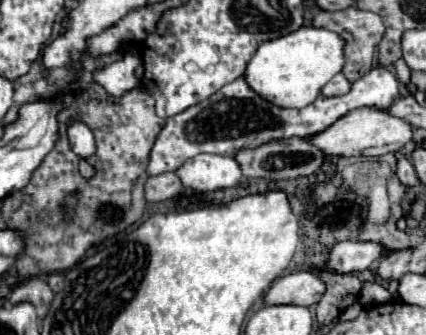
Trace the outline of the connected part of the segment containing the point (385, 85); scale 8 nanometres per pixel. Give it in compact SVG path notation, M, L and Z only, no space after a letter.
M374 67L362 79L354 81L350 91L340 97L318 97L314 103L304 109L282 109L260 95L256 95L244 81L244 77L228 83L220 91L216 91L210 99L188 107L186 111L166 119L166 125L156 137L156 143L150 151L148 175L160 175L168 171L176 171L186 159L192 159L200 153L220 153L220 155L236 155L236 151L244 147L258 147L268 141L288 139L288 137L310 137L334 121L344 117L348 111L358 107L390 107L394 97L398 95L398 79L386 67Z

